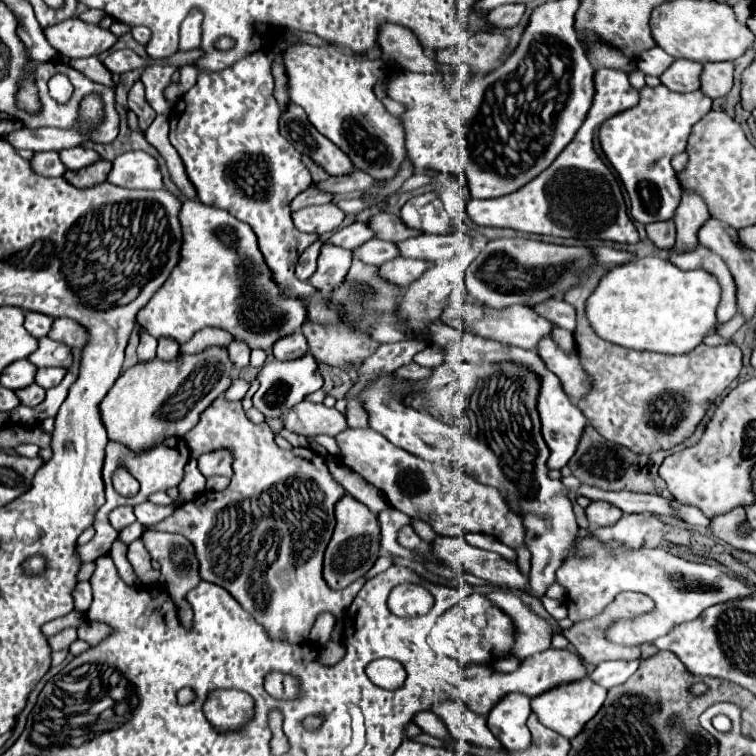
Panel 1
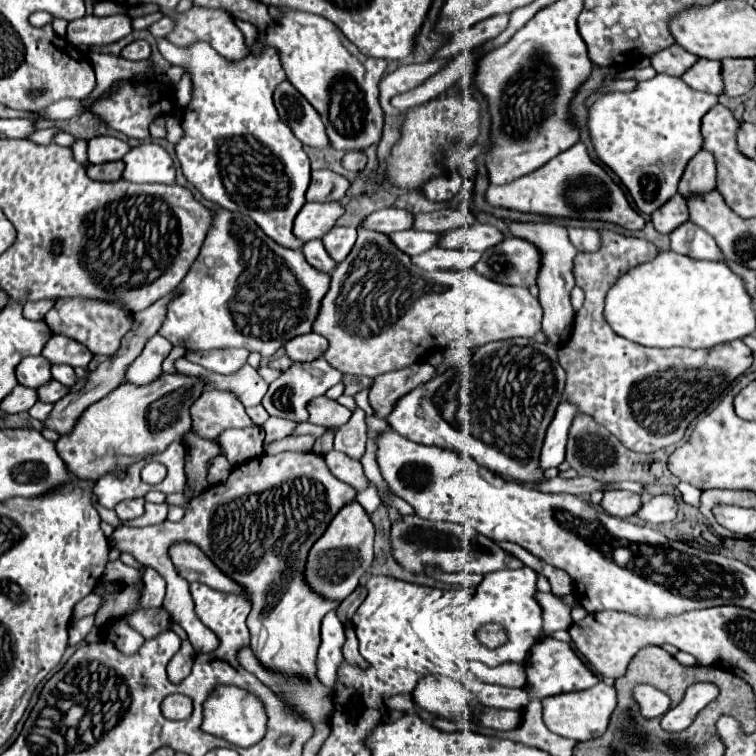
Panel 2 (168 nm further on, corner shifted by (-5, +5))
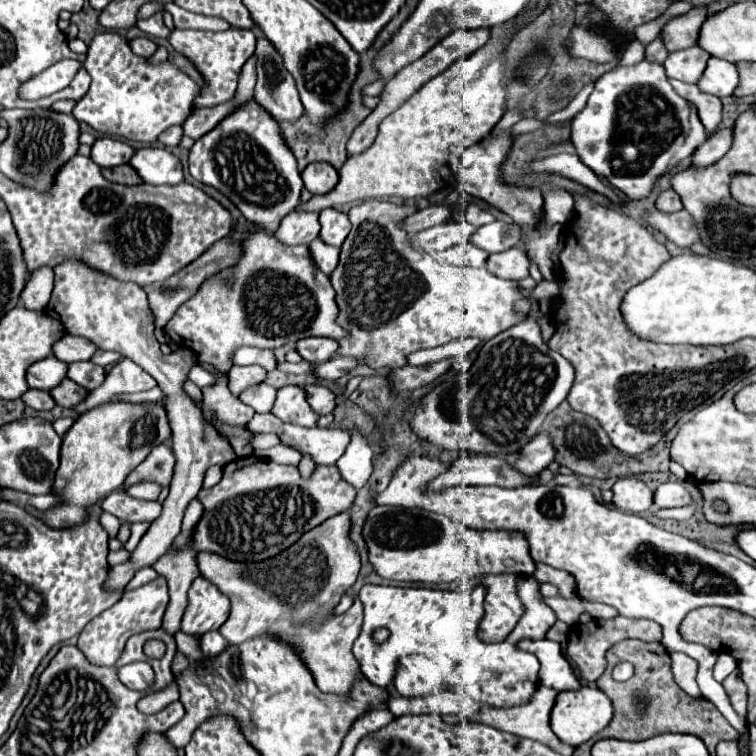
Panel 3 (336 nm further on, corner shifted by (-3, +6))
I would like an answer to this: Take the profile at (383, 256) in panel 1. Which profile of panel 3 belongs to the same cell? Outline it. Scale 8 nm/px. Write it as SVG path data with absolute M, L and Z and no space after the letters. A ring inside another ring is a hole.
M452 221L446 225L438 225L434 229L424 229L416 235L410 237L414 247L420 247L428 253L438 251L438 249L448 249L460 243L468 243L470 237L474 235L476 227L470 225L468 221Z

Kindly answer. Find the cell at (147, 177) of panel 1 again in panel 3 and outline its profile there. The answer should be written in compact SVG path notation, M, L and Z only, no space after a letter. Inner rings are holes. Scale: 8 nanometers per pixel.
M142 147L130 159L144 183L150 185L178 185L184 181L182 165L176 155L162 147Z

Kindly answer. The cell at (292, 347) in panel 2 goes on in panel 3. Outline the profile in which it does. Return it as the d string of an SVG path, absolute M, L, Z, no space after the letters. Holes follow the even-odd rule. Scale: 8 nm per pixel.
M308 337L296 343L296 351L312 363L322 363L328 361L330 357L336 355L338 351L338 341L326 339L326 337Z

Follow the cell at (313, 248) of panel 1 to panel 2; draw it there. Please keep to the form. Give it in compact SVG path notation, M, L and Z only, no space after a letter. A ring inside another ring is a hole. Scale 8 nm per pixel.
M312 240L312 242L306 242L302 246L302 252L304 252L304 258L310 266L314 266L316 270L320 272L332 272L334 270L334 260L326 254L324 246L322 246L322 240Z

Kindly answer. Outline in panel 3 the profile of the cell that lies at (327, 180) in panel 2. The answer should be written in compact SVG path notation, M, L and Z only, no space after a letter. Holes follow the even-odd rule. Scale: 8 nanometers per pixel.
M316 161L310 163L304 171L302 171L302 181L304 187L312 193L312 195L322 195L334 189L336 181L338 181L338 171L324 161Z

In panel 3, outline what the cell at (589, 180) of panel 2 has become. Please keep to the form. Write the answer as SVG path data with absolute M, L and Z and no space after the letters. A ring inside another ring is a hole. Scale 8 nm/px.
M560 153L560 155L550 155L550 157L544 157L540 161L534 161L530 165L530 169L534 171L554 171L554 173L562 173L586 187L590 187L592 191L598 191L610 199L616 201L616 195L614 191L600 181L600 177L596 173L592 173L582 161L578 155L570 155L570 153Z

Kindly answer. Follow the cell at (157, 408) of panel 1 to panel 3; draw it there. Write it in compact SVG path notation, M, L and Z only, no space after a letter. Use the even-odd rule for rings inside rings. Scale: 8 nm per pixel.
M108 403L86 411L62 439L60 467L54 477L52 493L58 497L60 505L48 511L38 511L26 505L24 511L40 517L40 521L54 529L80 525L88 517L88 509L118 489L130 471L140 465L156 445L164 443L170 433L162 403Z

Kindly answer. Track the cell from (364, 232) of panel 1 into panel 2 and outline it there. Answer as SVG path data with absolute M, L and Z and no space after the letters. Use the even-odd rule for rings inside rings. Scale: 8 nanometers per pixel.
M384 208L384 210L376 210L372 214L368 214L360 226L368 228L368 230L376 230L380 234L390 234L390 232L398 232L398 230L408 230L412 228L412 214L400 208Z

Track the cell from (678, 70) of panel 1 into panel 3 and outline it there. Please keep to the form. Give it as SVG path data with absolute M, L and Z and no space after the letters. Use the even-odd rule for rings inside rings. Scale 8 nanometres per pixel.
M710 57L708 67L698 81L698 87L704 93L712 93L716 97L730 97L738 87L738 69L734 63Z

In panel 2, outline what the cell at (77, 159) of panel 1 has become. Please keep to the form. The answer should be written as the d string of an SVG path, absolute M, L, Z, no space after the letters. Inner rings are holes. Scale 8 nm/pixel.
M96 136L88 140L88 162L90 164L104 164L104 162L114 162L122 160L122 156L130 150L130 146L112 136Z

